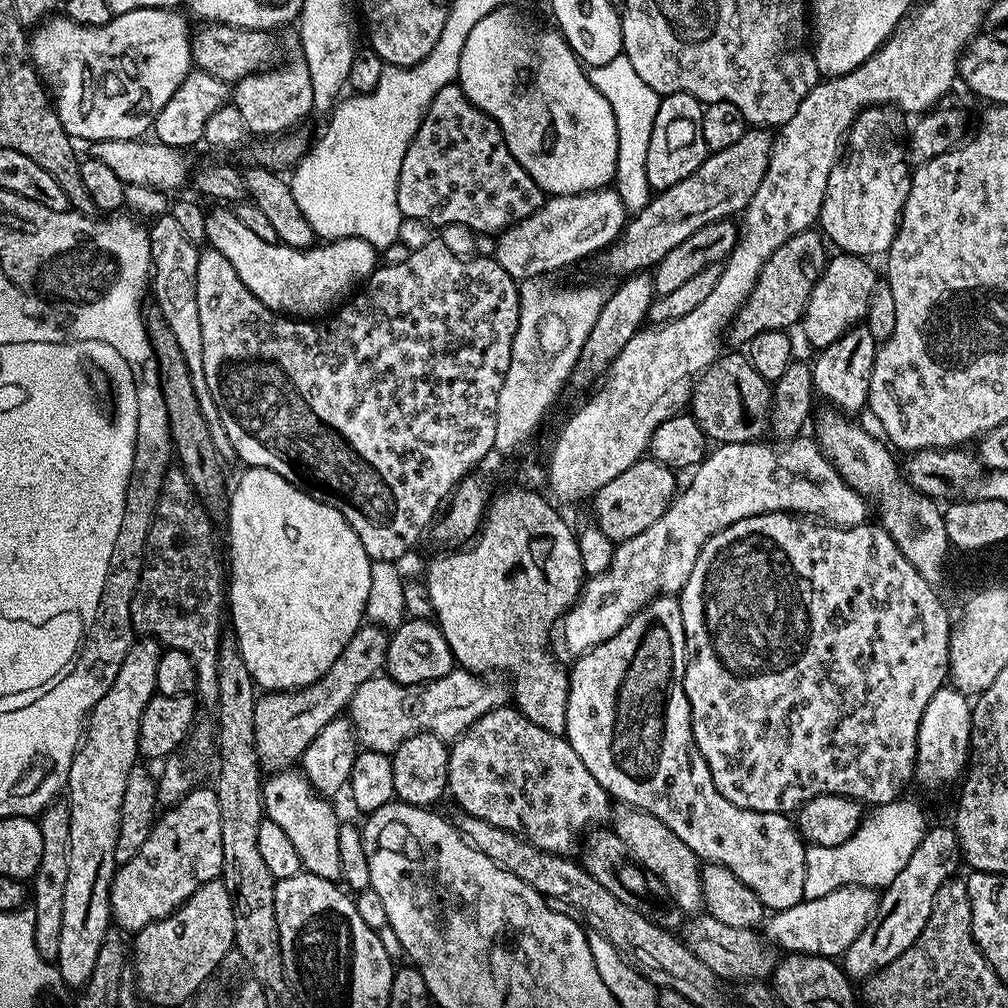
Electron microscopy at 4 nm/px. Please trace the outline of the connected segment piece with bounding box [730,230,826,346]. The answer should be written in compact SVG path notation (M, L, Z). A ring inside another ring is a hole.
M809 230L792 236L782 246L778 246L778 250L774 250L774 254L770 254L768 261L762 266L754 290L748 295L747 304L737 312L735 320L730 325L730 340L732 336L733 342L736 343L733 345L746 346L758 334L792 330L795 324L797 327L803 321L804 311L810 302L810 294L814 290L818 278L824 273L826 263L824 244L826 248L825 237L819 231Z

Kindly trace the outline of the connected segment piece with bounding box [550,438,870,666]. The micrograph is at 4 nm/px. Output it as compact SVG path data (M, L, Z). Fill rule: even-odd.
M808 438L792 439L790 441L781 443L780 448L771 448L770 445L764 444L765 442L753 442L750 444L716 444L705 455L702 463L697 464L694 471L691 473L692 481L688 484L688 489L681 491L679 495L673 499L669 504L668 509L662 514L662 518L658 518L658 522L654 522L654 526L646 526L646 530L642 530L642 534L638 534L629 540L623 540L621 544L615 545L612 561L610 566L602 574L597 576L588 576L586 583L576 599L575 604L564 613L563 616L557 620L552 628L552 635L550 637L550 651L553 656L561 665L568 666L576 661L580 656L584 656L594 646L598 646L602 642L606 642L610 638L614 638L614 634L618 634L618 630L622 630L622 626L626 626L626 622L630 622L630 618L634 618L634 614L638 609L643 608L645 604L649 604L651 600L656 599L658 596L676 596L686 586L686 582L690 578L690 574L694 570L694 562L698 558L698 554L702 550L702 546L706 546L706 542L714 534L718 534L722 530L726 530L726 526L730 526L734 522L742 522L742 518L750 518L758 514L766 514L767 512L787 512L795 514L801 518L815 518L817 521L831 524L833 528L853 528L859 524L865 523L869 519L868 508L870 512L869 501L860 496L854 491L838 474L838 470L833 466L829 460L824 457L824 452L820 449L819 444L815 439Z

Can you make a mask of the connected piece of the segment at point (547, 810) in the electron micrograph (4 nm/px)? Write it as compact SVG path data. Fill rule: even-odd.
M505 706L496 708L493 712L487 712L482 718L478 718L478 722L474 722L461 736L451 741L450 750L447 749L448 757L448 790L447 795L453 796L468 816L477 816L480 820L493 824L494 826L506 830L507 832L515 832L518 836L523 836L528 843L534 845L535 848L542 849L543 852L553 852L555 854L568 854L572 848L572 836L576 836L583 830L587 824L596 824L592 826L604 826L610 820L610 797L608 791L598 782L598 778L594 778L594 774L590 774L590 770L586 770L586 766L582 766L582 758L578 758L578 754L574 754L574 750L569 746L567 739L563 735L557 734L555 731L542 727L532 720L527 720L520 711L515 707Z

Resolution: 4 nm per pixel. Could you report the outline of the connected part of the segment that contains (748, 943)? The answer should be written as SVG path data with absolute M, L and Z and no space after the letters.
M707 914L697 915L689 920L692 921L682 931L684 943L699 960L710 966L710 970L714 970L721 981L764 982L771 977L778 963L777 949L767 939L759 935L756 937L757 933L753 929L726 926L723 922L718 922L718 918Z

